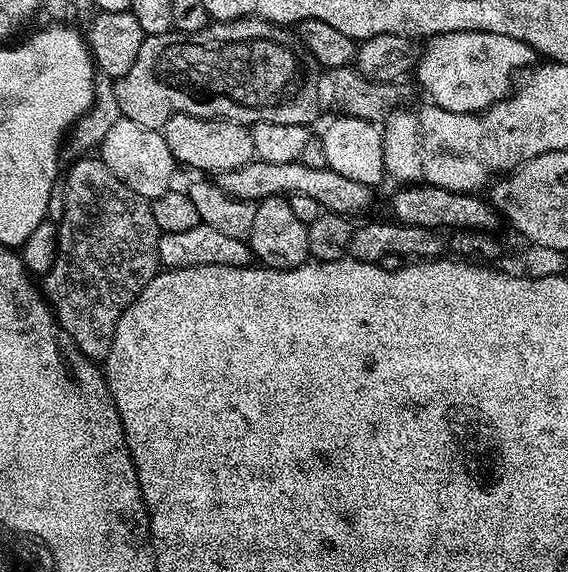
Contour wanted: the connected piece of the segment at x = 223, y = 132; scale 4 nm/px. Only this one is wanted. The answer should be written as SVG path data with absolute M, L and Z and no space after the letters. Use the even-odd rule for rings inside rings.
M178 114L164 123L162 131L177 165L197 168L200 174L238 170L238 166L246 166L256 155L251 131L245 125L229 120L207 120L190 114Z

